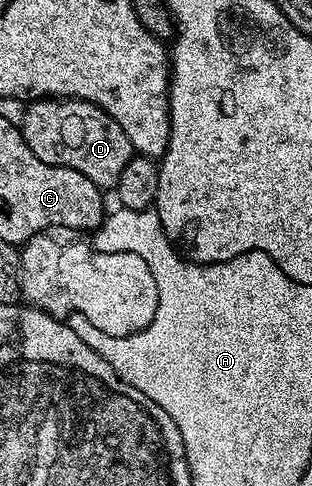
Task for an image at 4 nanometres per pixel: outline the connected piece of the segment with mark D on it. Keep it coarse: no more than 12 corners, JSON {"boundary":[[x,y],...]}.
{"boundary":[[79,98],[23,108],[45,164],[114,191],[133,156],[121,124]]}

